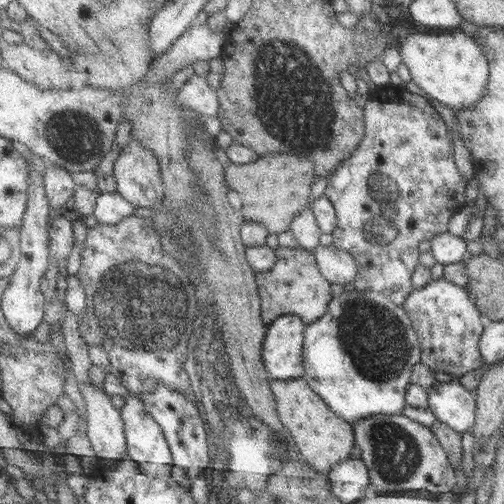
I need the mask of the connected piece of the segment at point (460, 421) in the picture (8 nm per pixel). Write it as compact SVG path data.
M459 381L438 383L428 389L430 408L437 418L449 424L457 432L472 432L477 420L476 393Z

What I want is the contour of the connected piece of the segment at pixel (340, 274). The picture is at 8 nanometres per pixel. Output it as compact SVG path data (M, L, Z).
M319 245L313 250L317 258L318 267L323 276L335 284L355 283L359 274L359 264L349 251L331 246Z

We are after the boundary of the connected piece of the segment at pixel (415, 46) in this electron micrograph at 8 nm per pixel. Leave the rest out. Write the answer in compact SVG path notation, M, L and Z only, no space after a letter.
M441 30L439 34L417 31L402 38L400 50L402 62L408 67L412 82L418 85L428 98L435 98L454 112L475 108L477 103L485 98L492 65L475 37L471 38L465 32L456 30Z

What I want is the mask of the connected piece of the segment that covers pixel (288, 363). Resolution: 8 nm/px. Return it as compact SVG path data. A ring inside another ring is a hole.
M281 315L268 326L264 362L275 380L306 376L304 364L305 331L308 324L297 315Z

